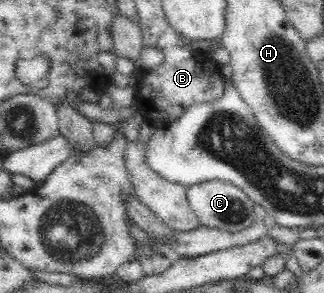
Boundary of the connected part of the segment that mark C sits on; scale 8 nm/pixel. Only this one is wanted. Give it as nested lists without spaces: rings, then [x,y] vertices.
[[[210,180],[187,186],[187,198],[190,207],[197,215],[202,226],[222,231],[237,232],[254,223],[253,201],[237,186],[230,182]]]

